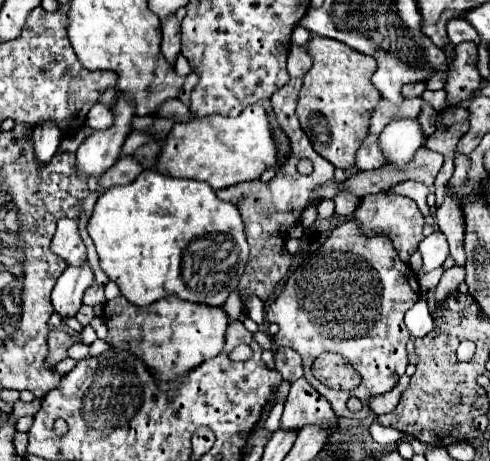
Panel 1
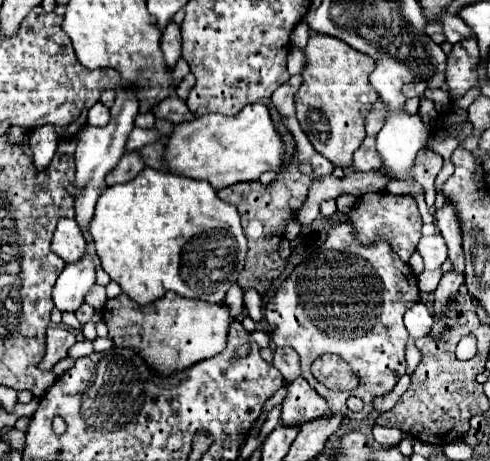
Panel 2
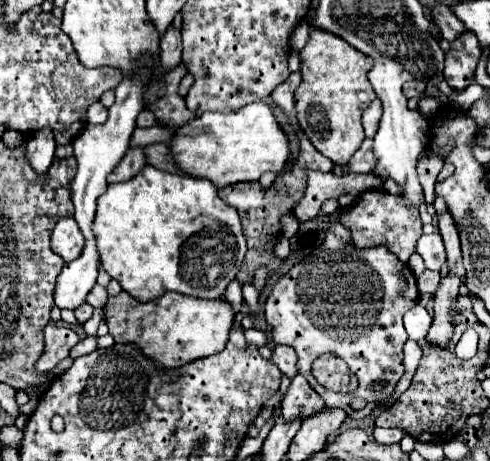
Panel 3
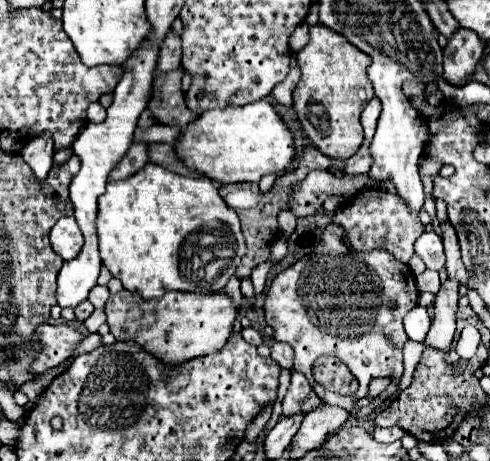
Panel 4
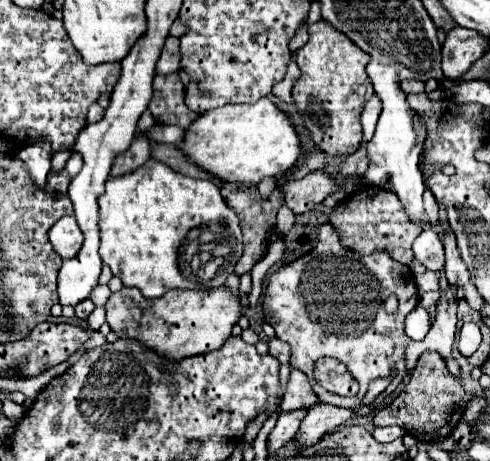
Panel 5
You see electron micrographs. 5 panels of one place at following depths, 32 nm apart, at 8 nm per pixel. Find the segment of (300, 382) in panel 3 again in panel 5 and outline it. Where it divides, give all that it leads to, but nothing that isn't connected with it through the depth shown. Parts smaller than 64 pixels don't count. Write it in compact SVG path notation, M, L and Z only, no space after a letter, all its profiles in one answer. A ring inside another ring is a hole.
M292 370L288 384L286 384L286 392L282 398L282 410L296 410L296 408L310 408L312 404L316 404L318 398L314 394L314 390L310 388L308 378L304 376L304 372L300 370Z

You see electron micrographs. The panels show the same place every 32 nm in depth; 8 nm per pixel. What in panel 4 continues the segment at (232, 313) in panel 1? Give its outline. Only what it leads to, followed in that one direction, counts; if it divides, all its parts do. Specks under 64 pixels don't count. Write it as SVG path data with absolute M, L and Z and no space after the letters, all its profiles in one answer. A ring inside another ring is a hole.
M232 276L232 278L228 280L228 284L226 284L224 292L226 292L228 296L232 296L232 300L234 300L234 304L236 304L236 306L240 306L240 304L242 304L242 294L240 294L240 280L238 280L236 276Z

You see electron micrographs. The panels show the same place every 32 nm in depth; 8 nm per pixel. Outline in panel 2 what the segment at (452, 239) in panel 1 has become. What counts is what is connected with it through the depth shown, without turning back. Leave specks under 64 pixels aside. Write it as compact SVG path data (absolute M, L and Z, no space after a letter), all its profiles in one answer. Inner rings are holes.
M446 202L446 206L444 206L442 210L438 210L434 216L436 216L436 226L438 226L440 234L442 234L444 240L446 240L446 246L448 246L448 260L452 262L452 270L464 272L462 236L460 236L456 212L452 212L452 206Z

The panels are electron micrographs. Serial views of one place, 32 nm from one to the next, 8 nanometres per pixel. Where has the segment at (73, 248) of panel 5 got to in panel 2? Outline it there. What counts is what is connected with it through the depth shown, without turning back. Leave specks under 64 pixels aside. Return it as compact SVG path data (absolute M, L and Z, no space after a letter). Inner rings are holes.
M60 218L52 236L52 252L56 252L64 262L76 262L84 256L86 242L74 218Z

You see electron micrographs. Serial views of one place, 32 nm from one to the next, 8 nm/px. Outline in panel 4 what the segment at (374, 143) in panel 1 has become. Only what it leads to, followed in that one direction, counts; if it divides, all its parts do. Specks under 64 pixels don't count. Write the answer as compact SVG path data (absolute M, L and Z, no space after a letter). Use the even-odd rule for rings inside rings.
M364 142L358 148L358 152L346 160L342 172L344 174L366 174L370 164L372 164L372 158L370 158L370 152L368 152L368 142Z

